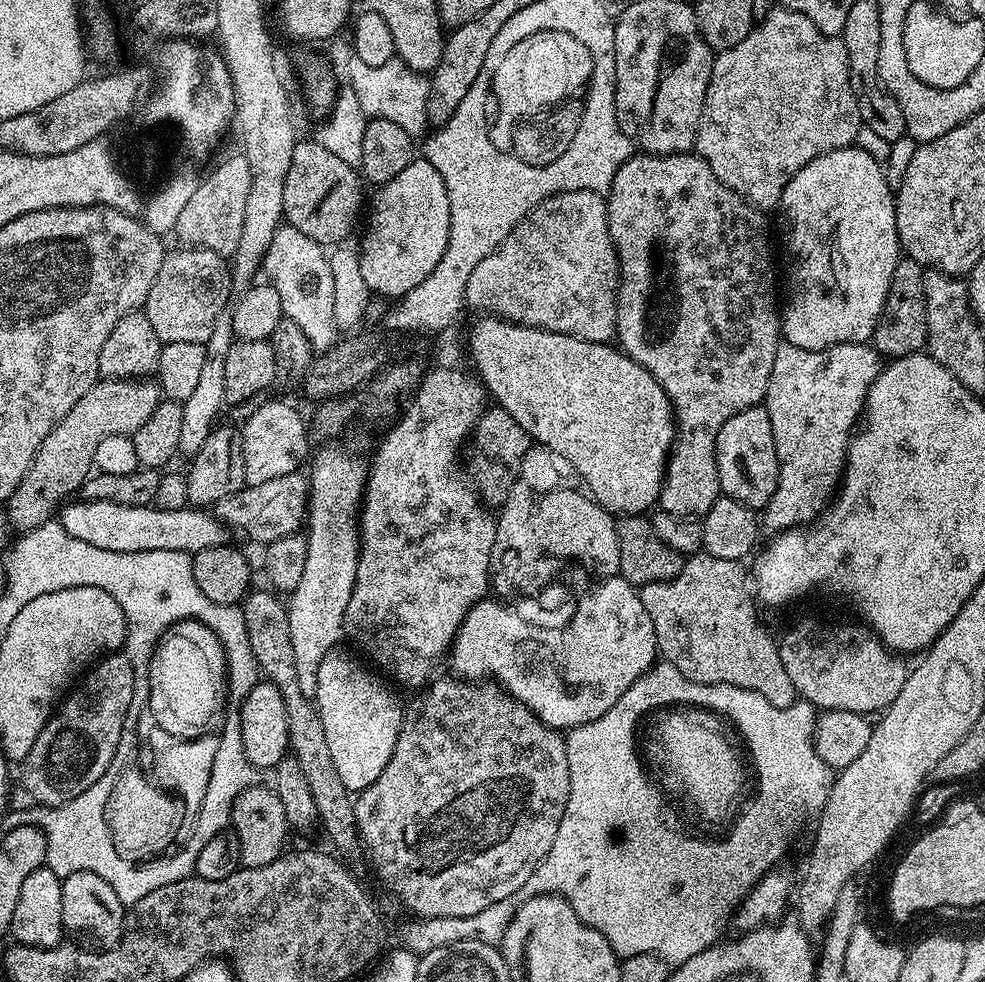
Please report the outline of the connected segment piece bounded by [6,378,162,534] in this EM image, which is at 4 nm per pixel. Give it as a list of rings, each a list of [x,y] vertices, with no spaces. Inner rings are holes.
[[[148,378],[135,380],[97,379],[96,384],[46,434],[46,442],[36,451],[30,470],[18,482],[12,497],[6,501],[8,523],[17,533],[33,532],[38,526],[49,523],[57,515],[58,509],[69,498],[75,497],[83,489],[85,480],[93,471],[94,450],[102,438],[110,434],[131,434],[154,414],[160,404],[162,393],[155,383]],[[76,492],[76,493],[75,493]],[[68,496],[68,497],[67,497]]]

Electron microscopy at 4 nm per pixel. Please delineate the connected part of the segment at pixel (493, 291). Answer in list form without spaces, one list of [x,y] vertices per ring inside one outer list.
[[[570,190],[569,192],[559,192],[550,198],[546,198],[482,262],[478,262],[469,281],[466,282],[466,288],[463,299],[467,307],[477,308],[477,313],[487,314],[497,317],[501,320],[507,320],[510,324],[521,324],[524,328],[541,328],[547,332],[557,332],[573,336],[579,340],[589,340],[595,344],[607,344],[616,335],[616,285],[620,279],[620,262],[616,259],[616,247],[612,244],[612,239],[608,233],[608,202],[601,193],[591,192],[590,190]]]

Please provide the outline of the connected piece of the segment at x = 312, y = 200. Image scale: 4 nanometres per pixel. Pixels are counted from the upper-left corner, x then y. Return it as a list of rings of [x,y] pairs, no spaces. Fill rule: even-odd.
[[[297,139],[292,157],[290,158],[290,168],[286,170],[286,182],[282,182],[282,206],[284,207],[284,220],[294,230],[302,230],[306,238],[318,242],[322,246],[336,246],[348,236],[348,231],[356,224],[356,215],[360,212],[360,207],[365,207],[364,188],[362,176],[355,168],[351,168],[342,158],[335,154],[330,154],[326,146],[319,144],[316,139]]]

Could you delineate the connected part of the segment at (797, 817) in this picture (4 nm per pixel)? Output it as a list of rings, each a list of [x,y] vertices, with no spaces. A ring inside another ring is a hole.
[[[661,659],[648,668],[646,674],[636,679],[634,686],[630,686],[630,690],[626,690],[626,694],[622,694],[622,698],[618,698],[618,702],[614,702],[614,706],[610,706],[610,710],[606,710],[602,718],[594,718],[594,722],[586,722],[567,733],[564,745],[566,746],[566,762],[570,762],[570,794],[564,807],[562,822],[558,826],[558,834],[554,834],[554,846],[550,846],[544,861],[537,866],[534,874],[530,874],[526,886],[522,886],[510,898],[502,898],[502,902],[494,902],[494,906],[486,906],[486,910],[480,910],[478,914],[415,919],[403,928],[401,945],[418,956],[443,945],[457,944],[458,941],[478,941],[495,945],[503,936],[506,926],[512,921],[512,916],[521,904],[535,896],[553,895],[562,897],[583,924],[601,932],[606,942],[610,942],[610,946],[616,951],[617,957],[623,958],[645,952],[655,954],[658,958],[662,958],[662,962],[675,966],[694,958],[694,954],[702,954],[702,950],[712,947],[721,939],[720,931],[730,924],[734,913],[743,904],[753,886],[773,871],[777,867],[776,863],[787,854],[788,847],[791,846],[796,831],[803,826],[804,820],[810,819],[811,821],[826,806],[826,798],[830,798],[834,770],[826,766],[826,762],[818,756],[814,739],[817,719],[818,710],[807,700],[797,699],[796,703],[788,708],[770,706],[770,702],[766,702],[762,694],[754,694],[754,690],[742,690],[738,686],[729,684],[694,682],[686,678],[686,674],[678,670],[678,666],[674,666],[669,660]],[[694,702],[712,704],[712,708],[720,708],[720,710],[706,712],[693,706]],[[632,738],[636,742],[634,744],[636,754],[647,758],[649,765],[654,769],[656,792],[652,792],[652,788],[644,784],[647,776],[640,776],[640,768],[636,768],[636,756],[632,756]],[[746,804],[752,804],[752,809],[748,812],[748,816],[744,816],[744,820],[740,820],[736,832],[732,832],[732,837],[724,840],[724,844],[712,844],[714,836],[724,832],[736,820],[736,814],[738,814],[736,806],[744,808]]]

